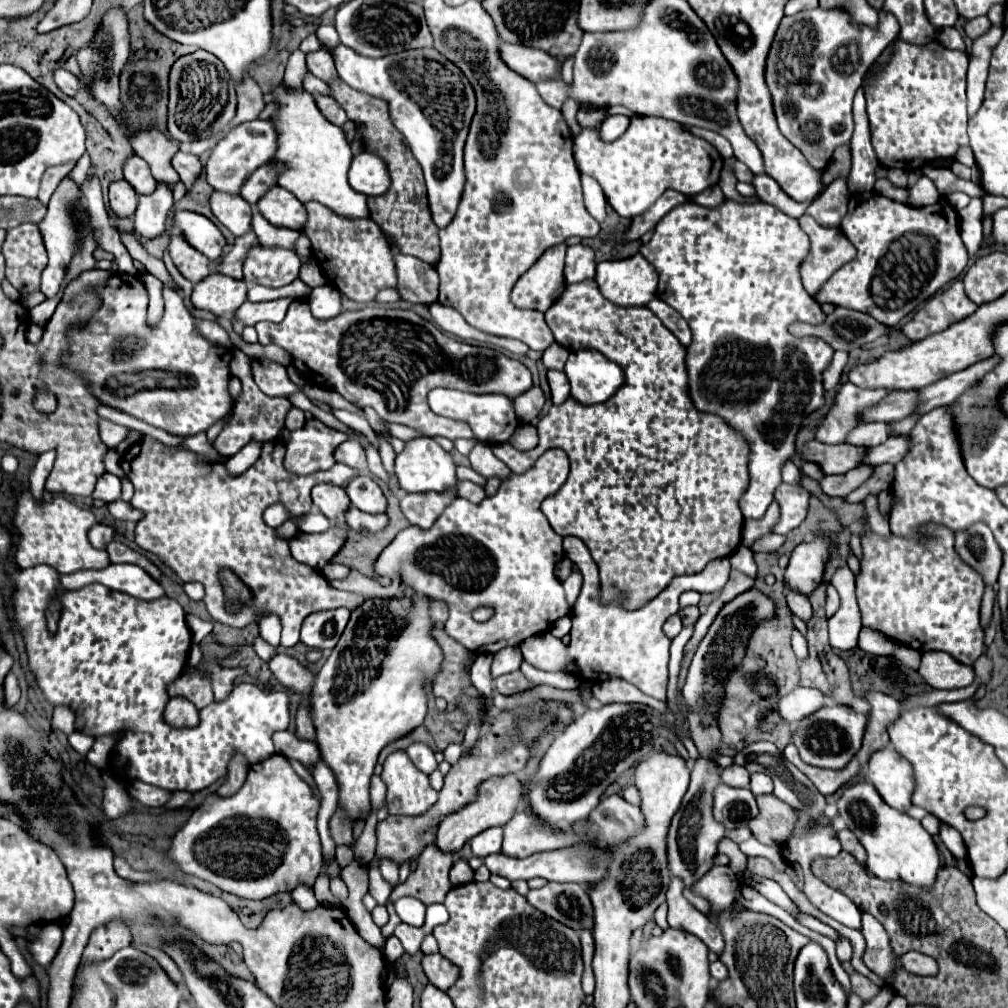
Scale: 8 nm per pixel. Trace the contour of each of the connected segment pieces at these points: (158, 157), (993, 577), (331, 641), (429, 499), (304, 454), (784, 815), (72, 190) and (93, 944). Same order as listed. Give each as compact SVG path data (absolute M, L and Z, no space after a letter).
M153 128L141 130L135 132L135 138L131 138L131 146L135 154L149 164L153 178L173 190L179 182L179 176L171 166L171 156L177 152L177 148L169 142L169 138Z
M977 524L955 536L955 552L965 564L981 574L987 586L993 586L997 582L1001 568L1001 550L987 526Z
M347 608L319 610L305 618L301 628L301 642L311 648L333 648L349 620Z
M459 480L455 486L445 488L443 492L423 492L423 494L403 494L401 496L401 512L411 524L417 526L431 526L441 512L457 498Z
M317 418L307 420L301 430L291 434L283 466L291 474L329 470L335 464L333 450L343 440L347 440L345 434L321 424Z
M757 796L759 816L749 822L751 832L759 842L781 846L797 826L797 812L789 804L781 802L777 796Z
M65 176L51 200L49 200L49 210L47 210L47 216L43 218L43 222L39 222L39 228L41 228L41 234L45 238L45 246L47 246L47 254L49 254L49 264L47 268L43 270L43 278L41 278L41 292L47 296L47 298L53 298L59 288L61 288L61 282L65 280L65 274L67 274L67 268L73 260L73 256L79 252L81 248L81 240L83 240L83 228L79 224L79 218L77 218L77 210L81 210L81 202L85 200L83 192L81 192L81 186L77 186L77 182L69 176Z
M109 922L105 926L99 926L93 930L81 962L85 964L97 964L103 960L109 960L117 950L131 944L131 932L129 926L123 922Z

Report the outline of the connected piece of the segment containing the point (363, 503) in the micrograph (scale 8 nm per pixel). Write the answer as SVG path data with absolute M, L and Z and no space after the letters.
M357 476L345 488L351 504L367 514L381 514L387 510L387 498L369 476Z

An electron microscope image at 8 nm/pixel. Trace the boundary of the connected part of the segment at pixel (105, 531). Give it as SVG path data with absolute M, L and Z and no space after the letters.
M97 524L89 530L89 542L93 548L97 550L103 550L109 542L113 540L113 528L111 526L105 526L105 524Z

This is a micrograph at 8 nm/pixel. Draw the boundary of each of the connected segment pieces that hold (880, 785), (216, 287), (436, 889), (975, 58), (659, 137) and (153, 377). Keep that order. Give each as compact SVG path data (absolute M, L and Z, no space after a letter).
M883 748L871 754L865 778L877 788L881 798L891 808L905 812L913 806L911 802L915 788L913 766L893 748Z
M211 274L193 286L191 302L195 308L215 316L231 316L247 300L247 286L225 274Z
M435 842L427 844L425 850L417 858L415 872L403 884L397 884L391 892L391 902L401 896L419 898L423 904L443 902L445 894L451 890L449 868L453 864L453 854L443 852L435 846Z
M991 26L987 34L977 38L971 48L971 58L969 58L969 70L967 70L967 113L971 117L981 106L981 92L985 88L987 80L987 70L989 70L989 60L991 52L997 46L997 42L1003 36L1001 26Z
M591 104L579 106L577 121L583 130L575 138L573 154L579 172L593 176L601 184L607 202L619 216L635 218L645 214L667 188L673 188L687 196L695 196L719 182L721 160L717 148L707 140L693 136L683 124L657 116L631 116L627 132L613 142L605 142L601 140L599 128L606 117L605 108L597 108Z
M117 272L109 280L107 288L99 290L99 294L103 298L103 306L83 330L69 332L71 356L63 358L65 366L79 372L87 382L91 382L91 390L97 394L99 402L133 414L135 418L177 436L199 434L231 410L233 402L227 392L227 382L231 378L229 348L215 346L201 334L197 334L195 320L179 292L165 286L165 314L153 330L147 328L147 294L137 276Z

